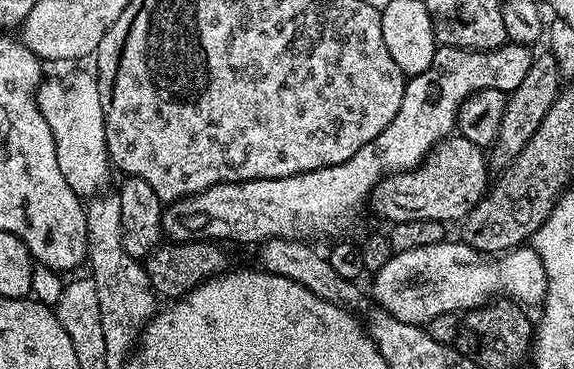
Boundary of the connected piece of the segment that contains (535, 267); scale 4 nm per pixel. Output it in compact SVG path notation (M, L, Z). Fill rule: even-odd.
M444 240L442 242L434 242L425 248L413 248L409 252L401 252L400 254L392 253L389 264L385 264L385 268L374 271L373 278L375 283L372 284L371 290L375 293L374 301L382 306L384 310L388 310L393 316L397 316L403 322L414 322L416 324L425 324L429 320L433 320L433 316L441 316L442 314L459 314L468 310L476 310L479 306L485 306L488 302L502 296L511 299L512 302L518 302L524 308L538 307L542 303L543 298L547 295L547 273L545 272L545 264L541 264L541 256L537 256L534 248L516 248L506 251L502 256L484 256L479 254L473 248L469 248L462 240Z

